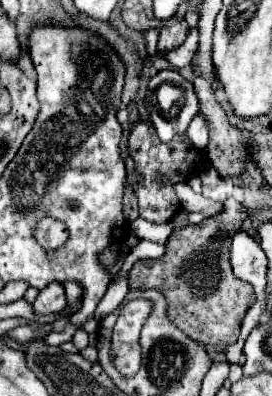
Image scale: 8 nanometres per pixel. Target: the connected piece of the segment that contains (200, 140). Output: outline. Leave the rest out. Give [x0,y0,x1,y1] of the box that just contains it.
[187,115,209,151]

